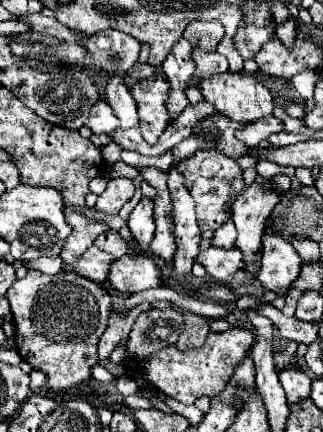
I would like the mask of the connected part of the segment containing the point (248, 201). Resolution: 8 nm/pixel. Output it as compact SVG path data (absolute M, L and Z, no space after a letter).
M259 184L247 186L239 198L233 202L231 218L237 228L235 248L243 252L245 262L255 262L261 258L261 236L265 232L265 220L279 202L279 194L263 192Z

